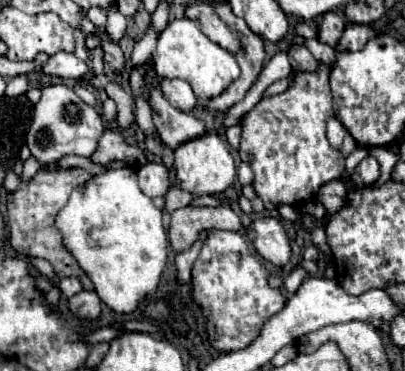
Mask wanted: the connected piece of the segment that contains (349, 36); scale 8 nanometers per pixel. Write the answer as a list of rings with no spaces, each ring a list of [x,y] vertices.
[[[352,24],[344,30],[342,38],[338,40],[336,50],[362,50],[366,46],[368,40],[376,38],[378,30],[372,26],[364,26],[364,24]]]

